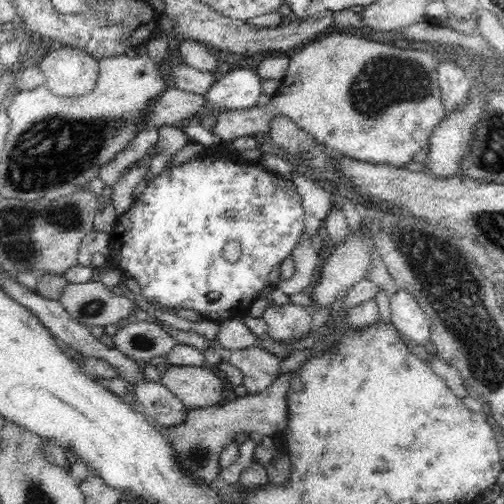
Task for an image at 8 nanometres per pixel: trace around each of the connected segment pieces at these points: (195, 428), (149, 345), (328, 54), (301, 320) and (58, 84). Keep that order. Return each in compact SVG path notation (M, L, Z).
M296 372L283 373L259 394L238 397L234 402L223 402L202 411L189 411L188 421L182 427L160 428L171 438L181 468L187 470L187 474L191 474L193 478L210 485L220 472L218 469L220 452L226 446L235 443L238 434L261 432L265 436L272 437L275 434L286 433L289 424L288 394L294 376Z
M129 323L113 336L113 347L135 361L167 355L175 346L174 339L153 323Z
M346 34L319 36L315 43L306 44L303 50L289 59L288 70L267 105L219 114L209 130L221 141L234 141L240 136L266 133L271 118L284 115L309 134L312 140L323 144L331 156L342 155L359 161L399 167L424 148L432 129L447 115L438 67L439 62L422 50L399 50L395 45Z
M288 303L267 306L261 317L267 324L266 336L279 341L304 335L310 328L312 314L300 305Z
M69 45L58 50L51 50L44 56L38 67L44 73L45 85L58 98L80 98L94 92L99 77L98 60Z

